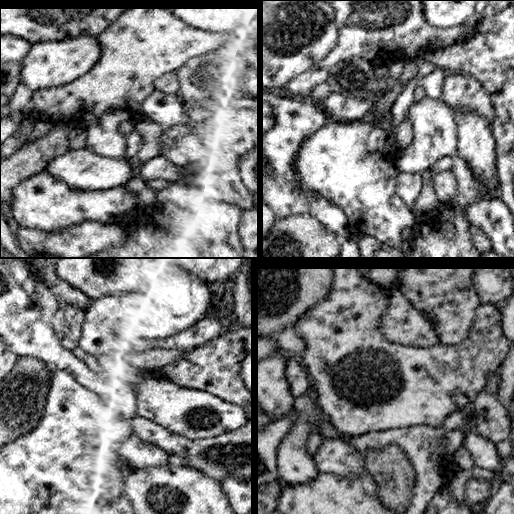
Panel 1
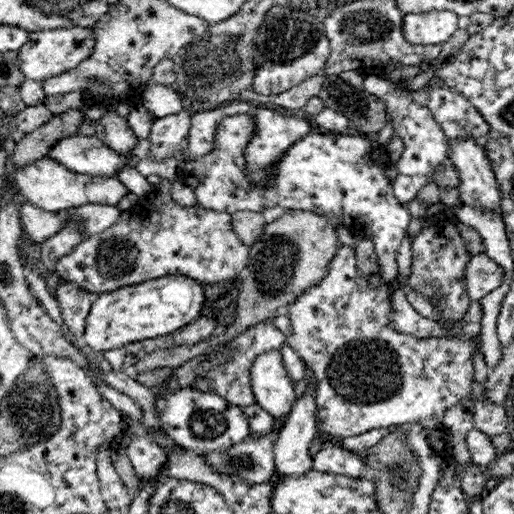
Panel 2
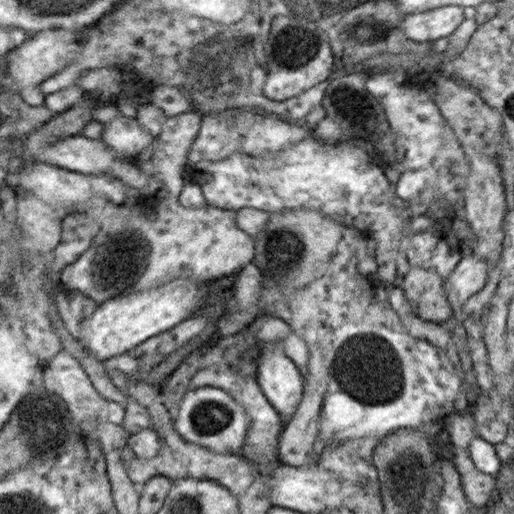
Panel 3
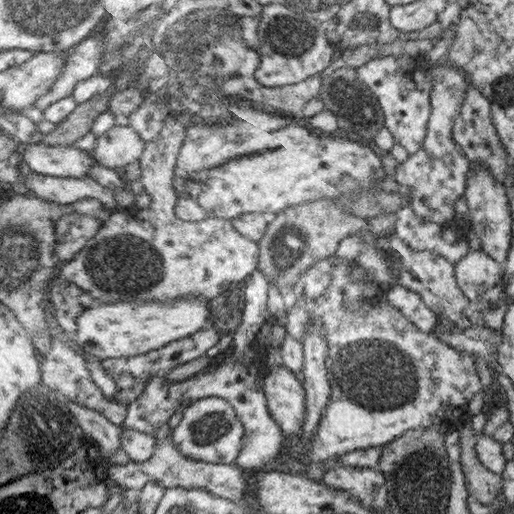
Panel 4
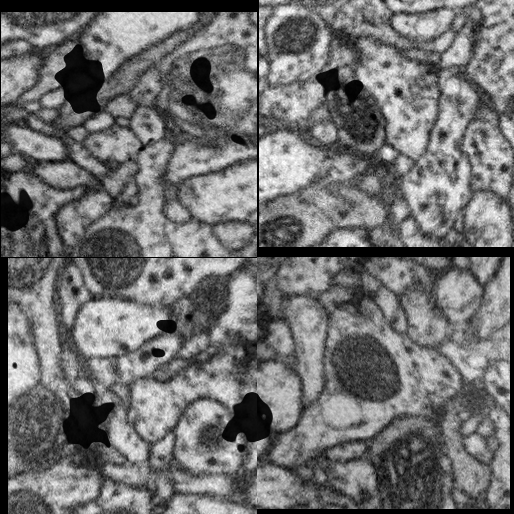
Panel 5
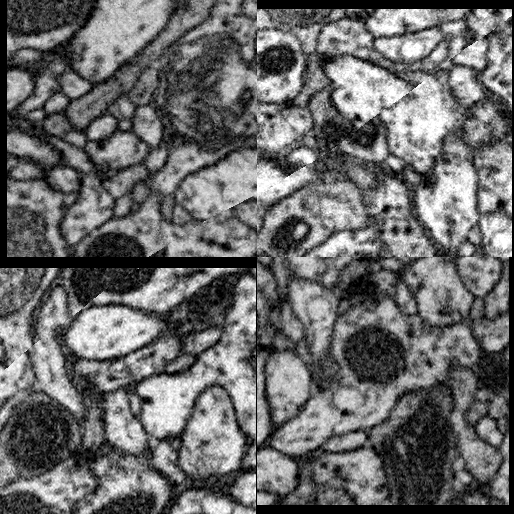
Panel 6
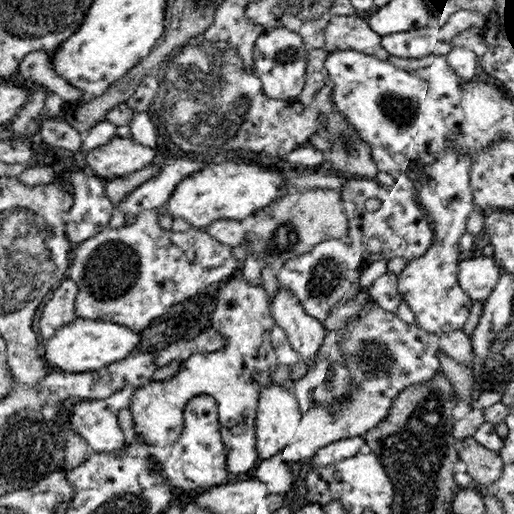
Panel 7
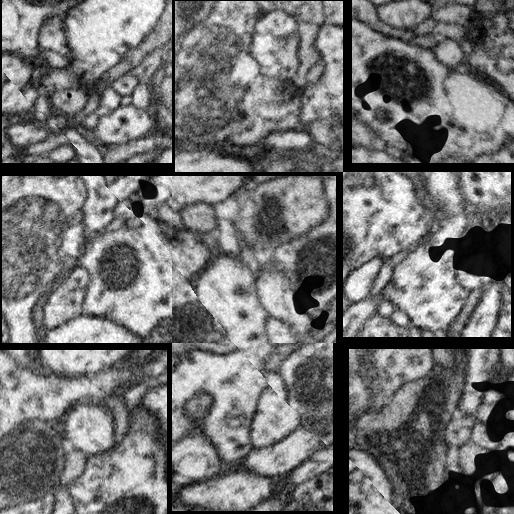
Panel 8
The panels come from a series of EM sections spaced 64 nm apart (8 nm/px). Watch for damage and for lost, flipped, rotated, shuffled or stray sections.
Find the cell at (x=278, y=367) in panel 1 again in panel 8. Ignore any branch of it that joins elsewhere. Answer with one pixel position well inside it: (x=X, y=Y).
(x=277, y=418)

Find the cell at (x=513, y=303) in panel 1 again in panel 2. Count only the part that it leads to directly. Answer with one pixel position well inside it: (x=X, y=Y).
(x=510, y=319)

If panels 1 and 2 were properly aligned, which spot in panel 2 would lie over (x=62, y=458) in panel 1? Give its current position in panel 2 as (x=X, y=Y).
(x=79, y=457)

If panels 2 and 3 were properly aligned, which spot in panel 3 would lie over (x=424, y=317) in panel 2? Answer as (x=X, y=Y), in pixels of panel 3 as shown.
(x=416, y=317)

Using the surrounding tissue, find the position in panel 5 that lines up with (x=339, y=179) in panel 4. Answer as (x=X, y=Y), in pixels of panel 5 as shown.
(x=341, y=190)

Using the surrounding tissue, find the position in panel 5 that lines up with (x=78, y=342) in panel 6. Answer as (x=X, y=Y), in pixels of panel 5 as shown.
(x=77, y=338)

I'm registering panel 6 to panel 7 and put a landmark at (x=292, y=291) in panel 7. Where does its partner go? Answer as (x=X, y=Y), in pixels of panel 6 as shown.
(x=301, y=261)

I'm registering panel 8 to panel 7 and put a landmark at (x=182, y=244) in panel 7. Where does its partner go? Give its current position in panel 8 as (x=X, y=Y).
(x=170, y=229)

